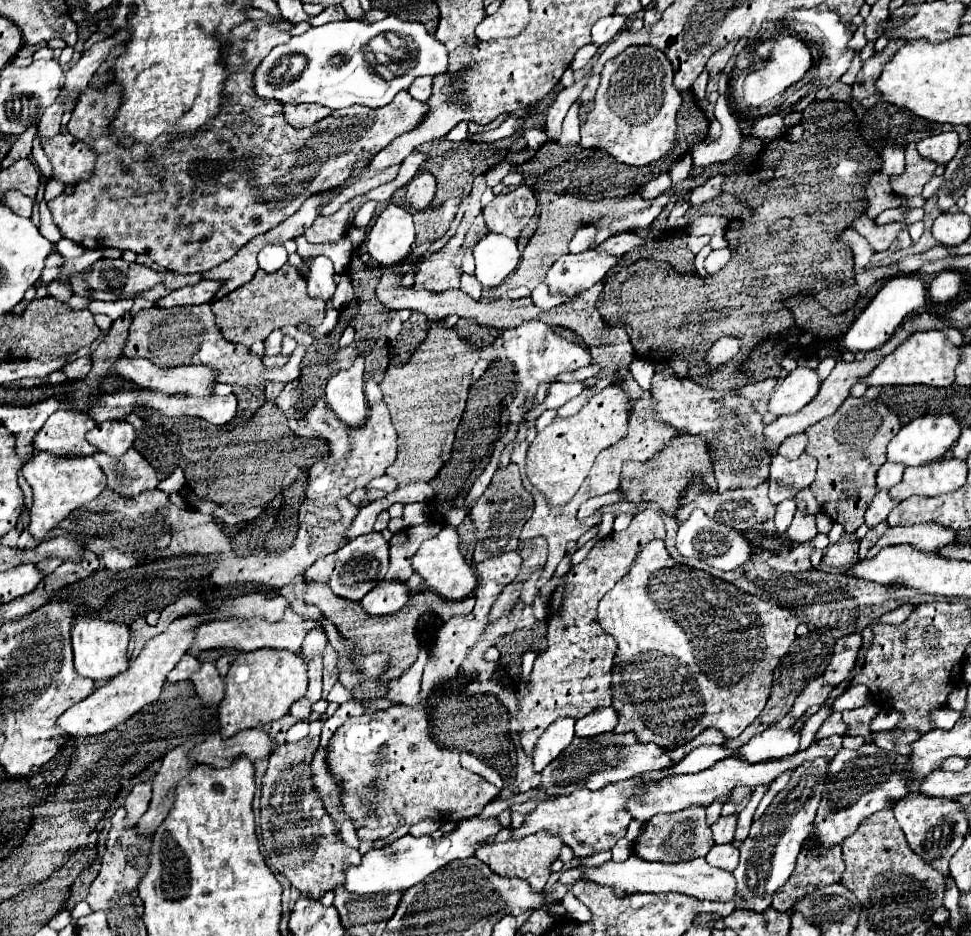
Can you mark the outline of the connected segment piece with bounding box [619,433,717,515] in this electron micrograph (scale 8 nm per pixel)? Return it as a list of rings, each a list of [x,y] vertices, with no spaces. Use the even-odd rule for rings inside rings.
[[[677,433],[667,447],[655,453],[649,461],[625,461],[621,469],[621,485],[619,491],[627,501],[655,501],[665,513],[673,515],[679,507],[679,497],[683,487],[693,479],[703,477],[703,481],[715,491],[717,483],[713,477],[713,463],[709,455],[709,447],[705,445],[705,437],[697,437],[691,433]]]

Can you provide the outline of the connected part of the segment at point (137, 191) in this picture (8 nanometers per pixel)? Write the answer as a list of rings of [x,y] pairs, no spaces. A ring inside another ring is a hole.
[[[247,19],[237,25],[229,39],[229,75],[219,115],[209,121],[207,129],[201,129],[195,135],[177,137],[165,149],[153,151],[153,155],[141,143],[133,143],[131,139],[119,143],[109,135],[109,121],[121,101],[121,93],[117,93],[115,85],[107,85],[103,91],[89,87],[81,93],[67,131],[87,143],[95,151],[97,161],[89,181],[81,181],[71,195],[59,195],[47,203],[61,235],[87,249],[129,249],[135,253],[147,253],[163,269],[177,273],[203,273],[233,257],[253,237],[273,229],[297,213],[307,197],[339,187],[343,181],[353,177],[355,163],[369,159],[385,149],[395,137],[417,127],[427,113],[427,105],[415,101],[407,91],[401,91],[389,105],[377,109],[351,105],[331,111],[331,115],[317,121],[317,125],[293,129],[293,125],[285,121],[285,115],[281,113],[283,105],[279,101],[261,101],[257,93],[253,93],[253,69],[257,69],[273,47],[289,39],[289,33],[283,33],[275,25],[267,25],[263,21]],[[147,159],[151,159],[157,167],[151,167],[149,171],[149,165],[145,165]]]

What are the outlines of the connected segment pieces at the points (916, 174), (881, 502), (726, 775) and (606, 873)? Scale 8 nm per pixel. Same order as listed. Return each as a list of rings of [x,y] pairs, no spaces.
[[[915,145],[905,147],[905,173],[901,177],[889,177],[891,189],[899,197],[909,195],[921,195],[923,185],[933,177],[937,163],[929,161],[927,157],[921,157],[915,149]]]
[[[879,491],[879,493],[873,497],[869,509],[865,511],[865,525],[871,527],[871,529],[877,527],[881,521],[887,519],[889,511],[891,511],[895,505],[897,505],[897,501],[891,499],[891,497],[887,495],[887,491]]]
[[[833,735],[827,739],[821,739],[817,743],[813,743],[809,749],[799,751],[795,755],[783,757],[783,759],[775,759],[775,761],[765,761],[765,763],[745,763],[739,761],[735,757],[727,757],[725,761],[717,761],[717,765],[713,765],[713,769],[701,771],[701,773],[691,773],[691,775],[671,775],[671,777],[663,777],[653,781],[653,785],[649,785],[649,789],[645,789],[645,797],[631,797],[625,803],[625,809],[629,809],[631,817],[637,821],[647,821],[657,813],[673,813],[673,811],[681,811],[687,809],[691,805],[709,805],[711,801],[715,801],[717,797],[729,793],[733,787],[743,785],[743,787],[757,787],[761,783],[771,783],[775,781],[783,771],[799,767],[805,761],[813,761],[817,757],[829,757],[833,759],[837,755],[837,751],[841,749],[841,735]]]
[[[631,855],[623,863],[607,861],[601,867],[581,867],[583,879],[593,881],[597,885],[609,885],[615,889],[617,895],[631,895],[631,893],[683,893],[697,899],[707,901],[723,901],[723,903],[735,903],[737,911],[741,909],[741,895],[737,893],[737,885],[733,881],[733,873],[727,869],[711,867],[703,857],[695,857],[693,861],[681,861],[681,863],[659,863],[659,861],[645,861],[635,855]]]

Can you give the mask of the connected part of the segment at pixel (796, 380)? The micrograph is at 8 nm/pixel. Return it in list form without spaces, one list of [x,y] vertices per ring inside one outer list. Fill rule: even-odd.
[[[797,367],[779,379],[775,393],[769,399],[769,413],[789,415],[803,409],[819,391],[819,377],[815,369]]]

